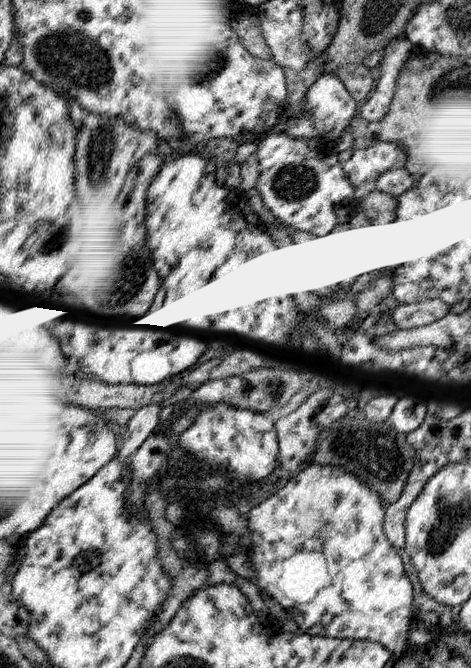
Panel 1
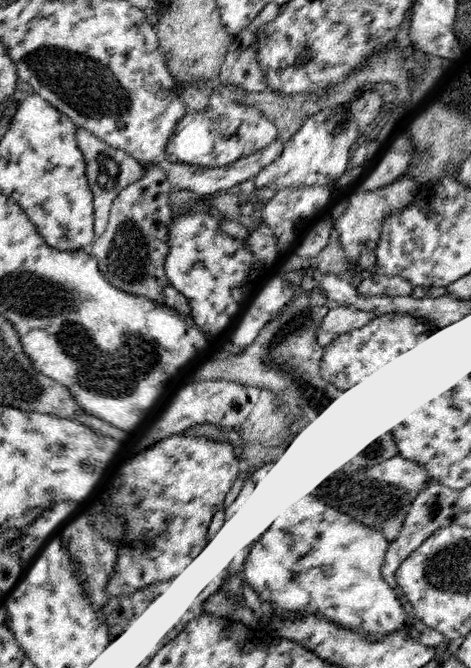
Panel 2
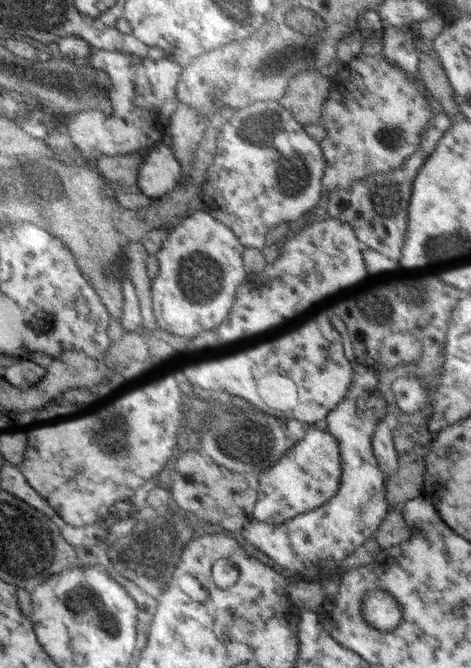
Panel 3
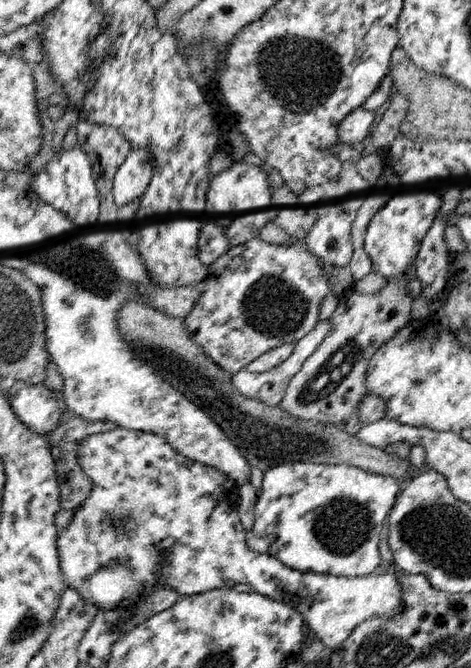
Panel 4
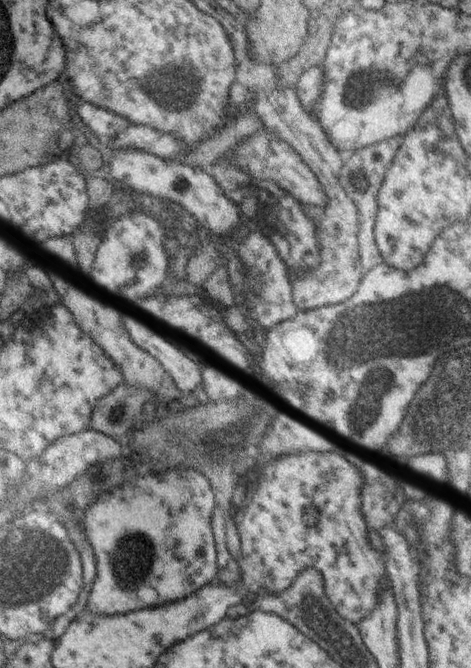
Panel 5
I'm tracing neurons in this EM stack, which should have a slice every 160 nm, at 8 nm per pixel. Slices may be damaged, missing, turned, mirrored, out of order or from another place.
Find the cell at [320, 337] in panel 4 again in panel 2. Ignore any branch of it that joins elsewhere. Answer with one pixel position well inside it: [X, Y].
[339, 321]

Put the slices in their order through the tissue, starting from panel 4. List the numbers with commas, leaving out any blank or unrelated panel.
4, 5, 2, 1, 3

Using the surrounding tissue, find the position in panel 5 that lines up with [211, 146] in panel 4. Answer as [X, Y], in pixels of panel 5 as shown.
[255, 178]

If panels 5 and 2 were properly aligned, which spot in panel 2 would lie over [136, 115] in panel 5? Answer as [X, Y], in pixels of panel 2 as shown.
[326, 104]

